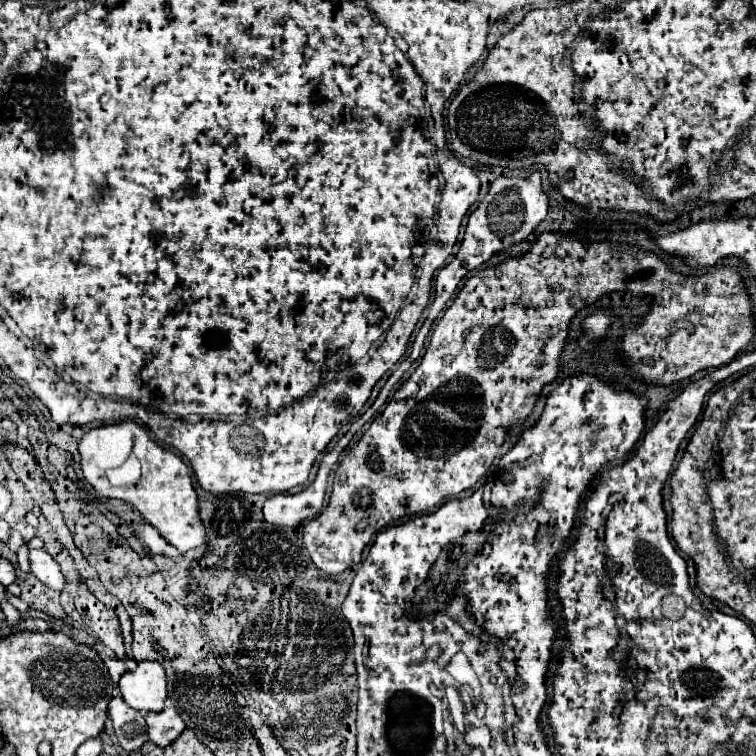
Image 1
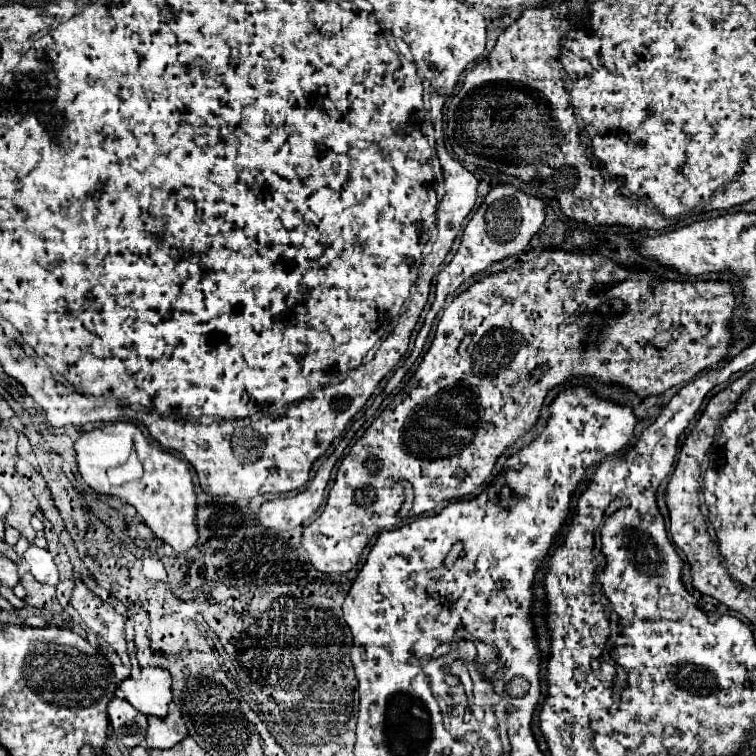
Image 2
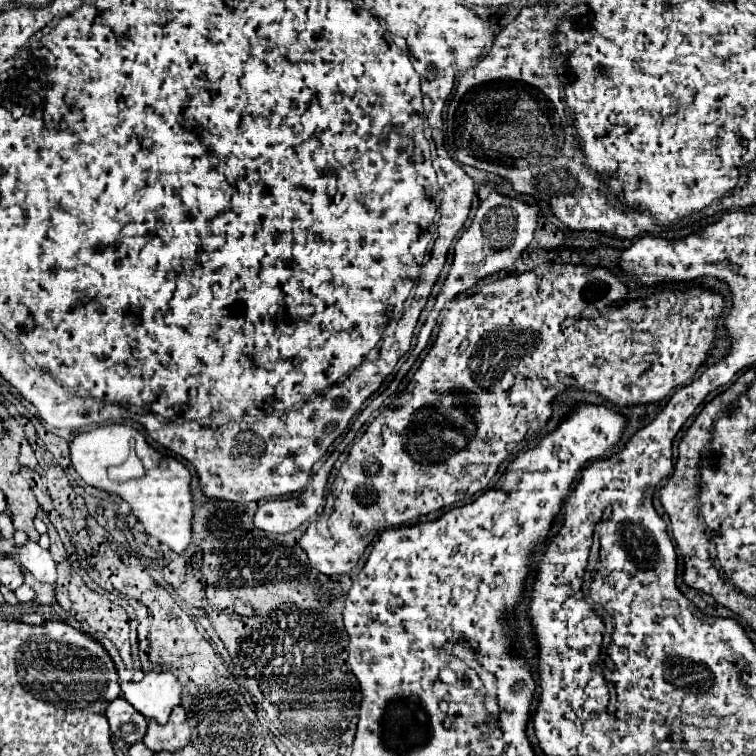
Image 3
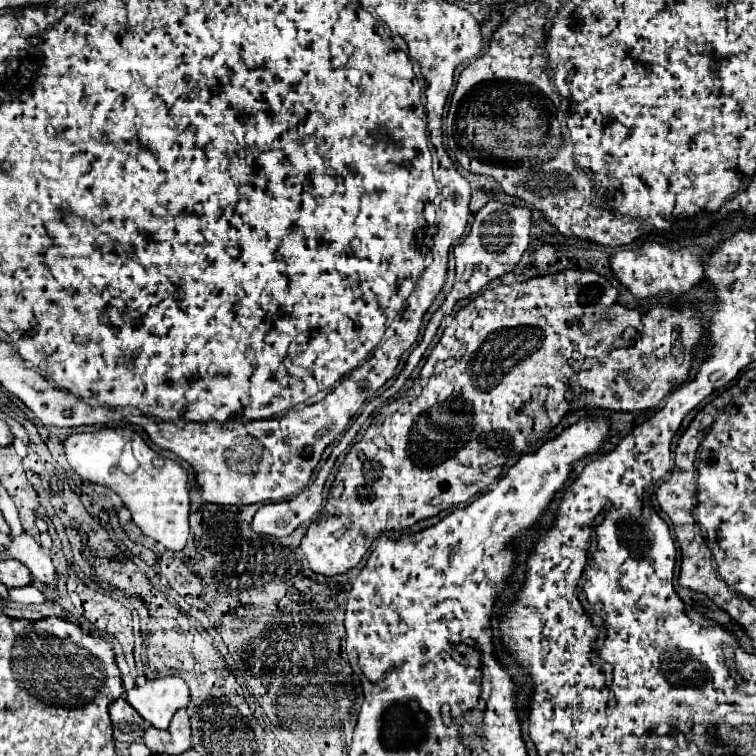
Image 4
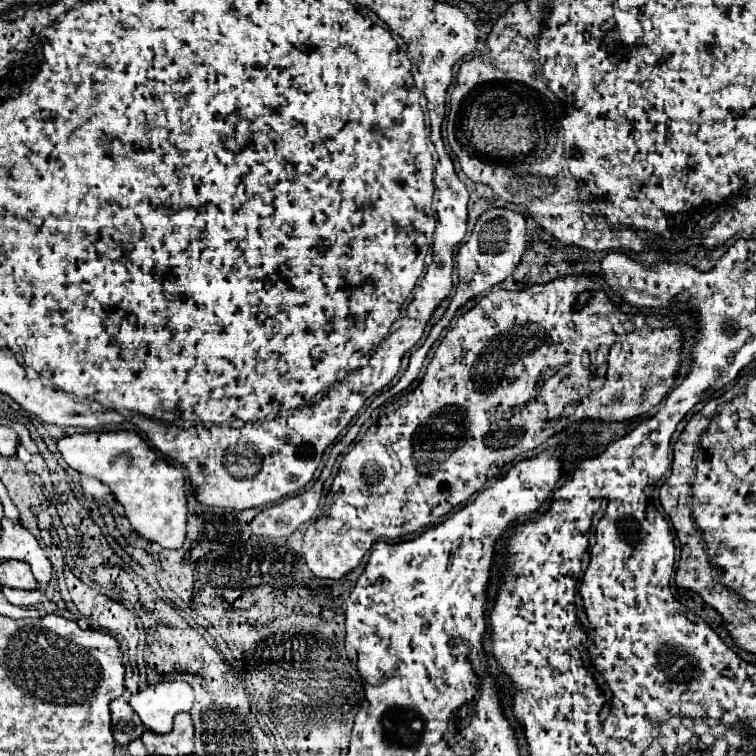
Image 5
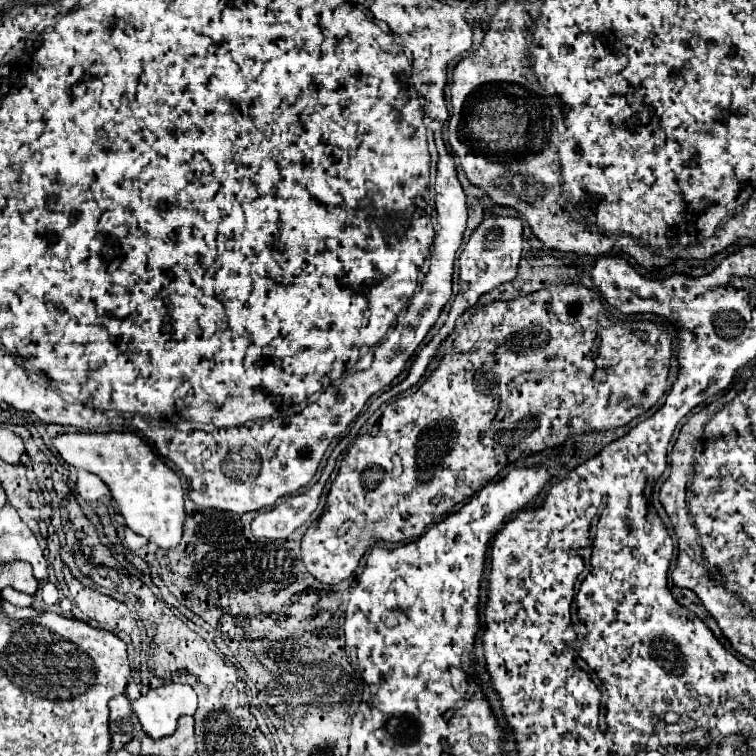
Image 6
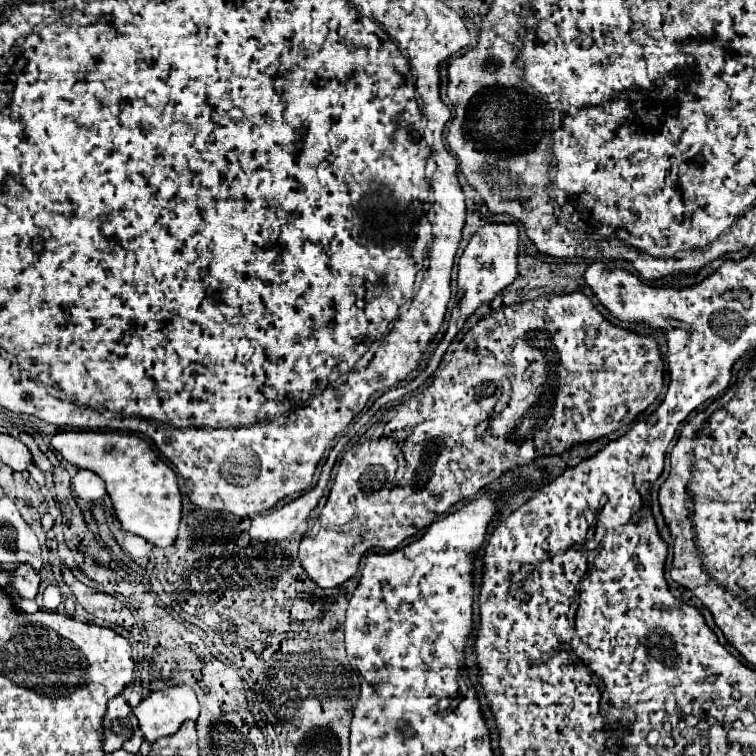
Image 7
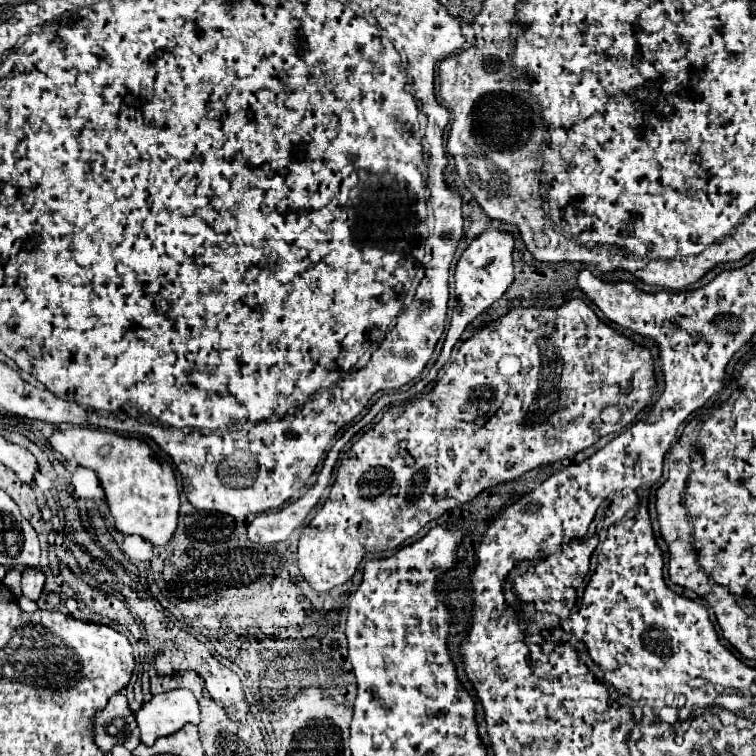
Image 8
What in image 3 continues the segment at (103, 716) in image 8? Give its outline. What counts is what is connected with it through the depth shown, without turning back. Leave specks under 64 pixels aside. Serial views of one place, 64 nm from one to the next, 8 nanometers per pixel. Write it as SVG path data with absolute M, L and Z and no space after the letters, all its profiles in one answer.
M122 696L112 700L108 704L108 722L110 722L110 728L112 728L112 736L126 742L128 746L130 744L136 744L136 742L142 742L144 734L146 734L146 718L134 708L130 706Z

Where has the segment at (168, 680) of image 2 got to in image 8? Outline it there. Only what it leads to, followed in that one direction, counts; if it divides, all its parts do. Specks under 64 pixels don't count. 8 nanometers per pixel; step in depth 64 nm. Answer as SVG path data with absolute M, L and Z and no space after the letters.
M178 688L152 696L152 700L136 712L136 722L142 744L152 746L158 738L170 736L186 724L198 724L200 708L190 690Z

